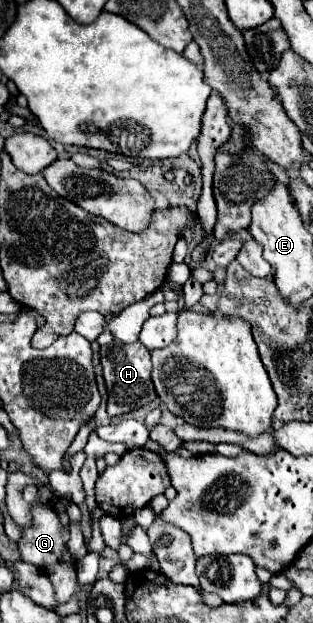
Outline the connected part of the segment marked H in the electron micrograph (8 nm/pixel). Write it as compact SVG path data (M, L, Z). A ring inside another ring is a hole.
M113 341L109 345L109 351L101 357L101 363L103 363L105 381L107 381L107 393L109 393L107 413L111 417L135 411L135 409L151 403L157 397L153 381L151 381L149 349L141 341L135 341L135 343L121 343L121 341L117 343L117 341Z

